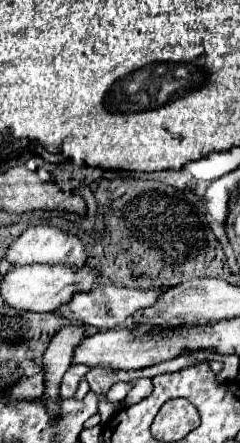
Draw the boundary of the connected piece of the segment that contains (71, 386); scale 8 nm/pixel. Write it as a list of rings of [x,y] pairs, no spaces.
[[[71,365],[69,367],[69,371],[63,375],[63,381],[61,381],[61,397],[63,399],[75,397],[77,385],[85,377],[87,371],[89,371],[89,367],[85,367],[85,365]]]

